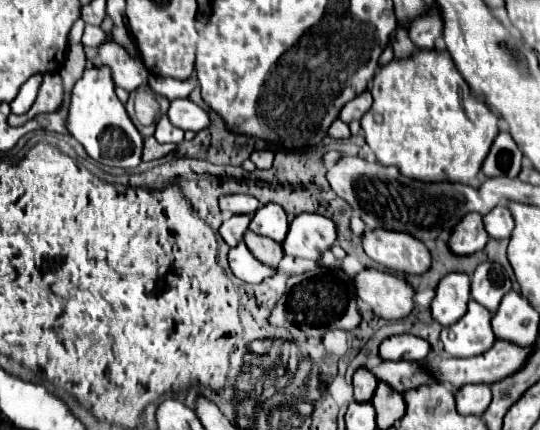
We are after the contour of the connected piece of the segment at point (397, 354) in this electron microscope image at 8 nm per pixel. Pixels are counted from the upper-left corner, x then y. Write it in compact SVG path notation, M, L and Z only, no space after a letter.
M393 335L385 339L379 347L379 357L383 361L425 361L431 345L415 335Z

